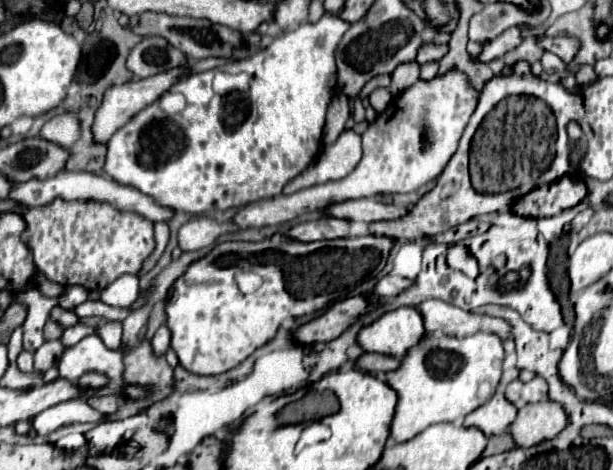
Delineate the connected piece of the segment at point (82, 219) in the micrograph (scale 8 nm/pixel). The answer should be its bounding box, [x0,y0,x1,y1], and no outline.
[23,198,155,292]

